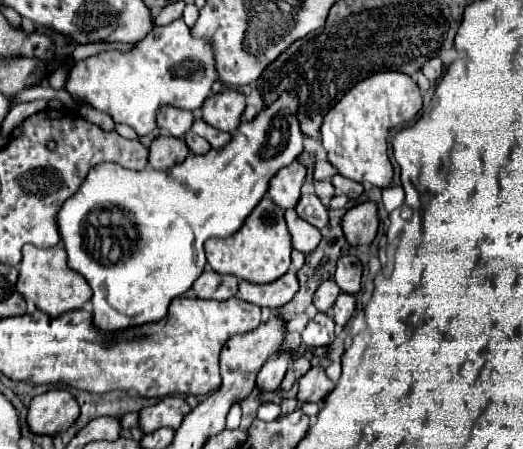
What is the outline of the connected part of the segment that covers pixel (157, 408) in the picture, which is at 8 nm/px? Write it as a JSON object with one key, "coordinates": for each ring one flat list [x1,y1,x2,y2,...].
{"coordinates":[[165,397,151,407,143,407,139,411,139,429,143,433,151,433,159,427,177,429,181,419,189,413,189,403,179,397]]}

